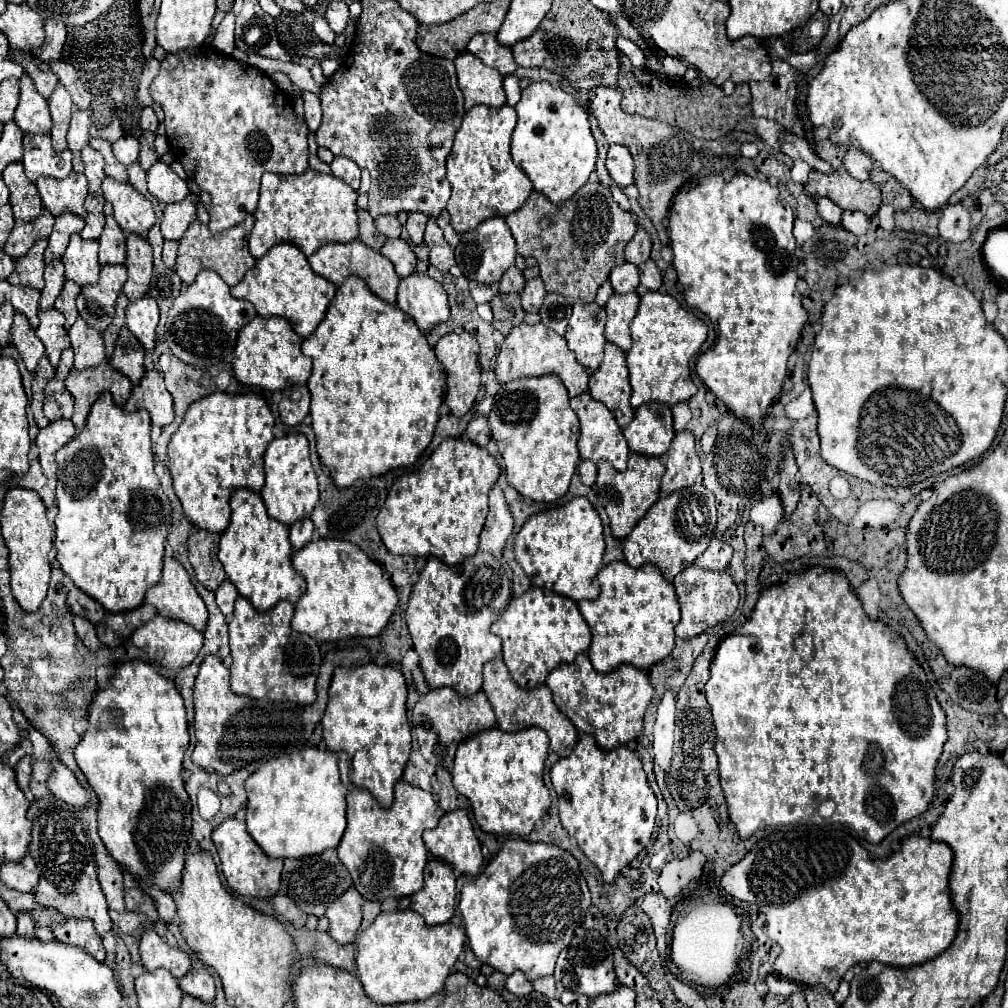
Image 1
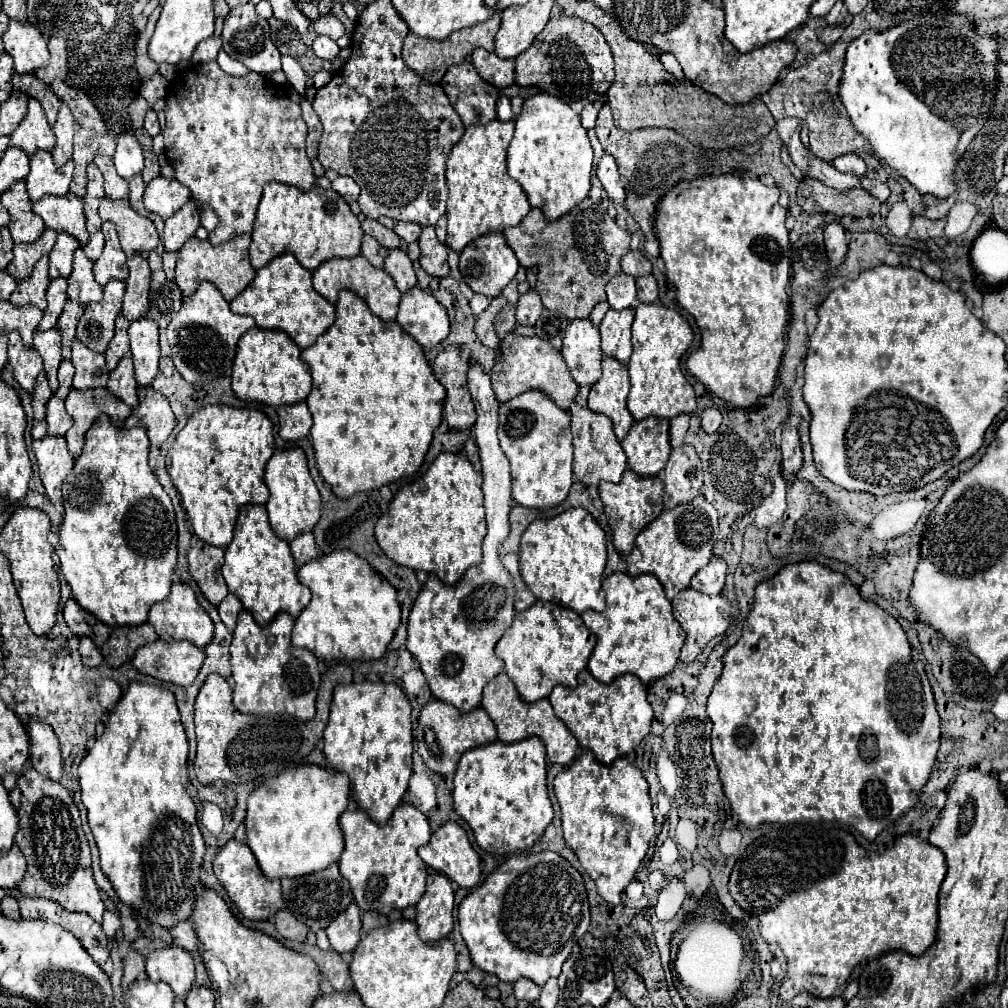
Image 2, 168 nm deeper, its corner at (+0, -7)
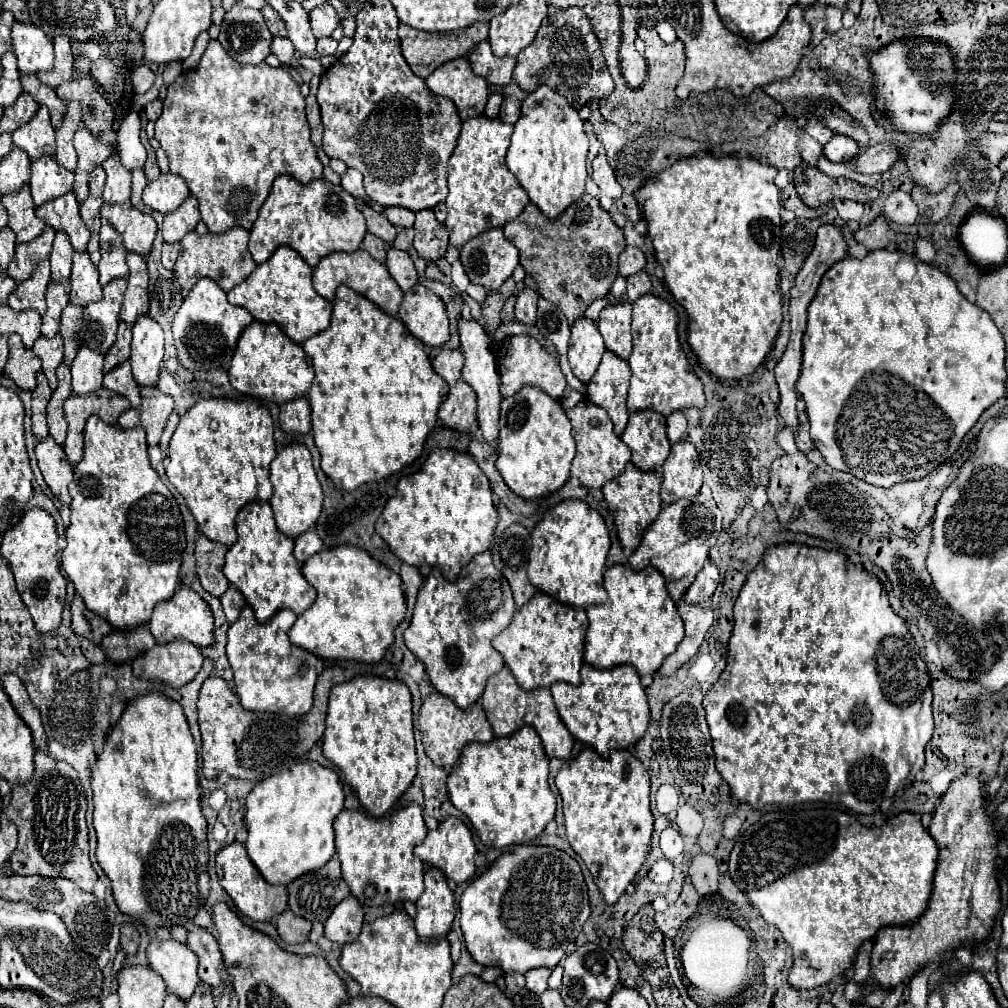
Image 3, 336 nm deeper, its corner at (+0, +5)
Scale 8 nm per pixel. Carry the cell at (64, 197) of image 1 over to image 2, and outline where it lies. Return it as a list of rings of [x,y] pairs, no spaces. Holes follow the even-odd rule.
[[[68,192],[66,196],[44,196],[40,202],[34,202],[32,212],[44,220],[46,228],[74,236],[80,242],[80,246],[84,246],[90,240],[90,234],[84,226],[86,222],[82,200],[72,192]]]

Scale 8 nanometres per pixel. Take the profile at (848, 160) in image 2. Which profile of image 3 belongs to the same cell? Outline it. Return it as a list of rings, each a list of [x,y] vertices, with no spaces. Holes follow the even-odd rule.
[[[836,134],[826,146],[824,146],[824,156],[830,160],[830,162],[846,162],[846,160],[852,160],[856,154],[860,152],[856,140],[848,138],[848,136],[842,136],[842,134]]]

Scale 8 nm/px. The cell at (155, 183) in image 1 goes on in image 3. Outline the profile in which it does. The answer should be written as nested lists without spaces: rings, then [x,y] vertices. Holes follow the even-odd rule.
[[[168,172],[168,174],[160,174],[160,178],[148,182],[142,198],[144,198],[144,204],[150,206],[152,210],[168,214],[168,212],[176,210],[188,194],[190,192],[186,188],[186,182],[178,174]]]

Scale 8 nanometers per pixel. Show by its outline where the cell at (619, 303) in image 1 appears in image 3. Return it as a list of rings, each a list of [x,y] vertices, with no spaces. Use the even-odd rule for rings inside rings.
[[[630,302],[608,304],[598,318],[598,330],[604,336],[606,348],[620,358],[628,358],[632,352],[632,334],[630,334]]]

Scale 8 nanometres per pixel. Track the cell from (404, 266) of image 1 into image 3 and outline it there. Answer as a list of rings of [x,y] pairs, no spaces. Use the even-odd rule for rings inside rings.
[[[390,248],[388,250],[388,258],[386,258],[386,266],[392,274],[392,278],[398,282],[398,286],[406,292],[408,288],[412,288],[416,282],[418,282],[418,274],[416,274],[416,268],[410,260],[410,254],[404,252],[404,250],[398,250],[398,248]]]

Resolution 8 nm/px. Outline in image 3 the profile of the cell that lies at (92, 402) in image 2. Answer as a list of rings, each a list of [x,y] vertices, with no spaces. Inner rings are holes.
[[[98,388],[96,392],[76,396],[72,394],[64,402],[64,414],[68,420],[68,436],[64,442],[64,452],[72,464],[78,464],[82,458],[82,434],[84,424],[92,414],[98,414],[106,424],[116,424],[118,416],[130,408],[130,402],[106,388]]]

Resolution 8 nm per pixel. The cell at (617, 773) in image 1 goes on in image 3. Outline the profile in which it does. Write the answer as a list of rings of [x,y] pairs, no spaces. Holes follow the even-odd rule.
[[[584,748],[556,774],[556,788],[564,804],[566,838],[594,876],[604,900],[614,904],[646,860],[652,836],[650,776],[628,750],[614,750],[608,758]]]

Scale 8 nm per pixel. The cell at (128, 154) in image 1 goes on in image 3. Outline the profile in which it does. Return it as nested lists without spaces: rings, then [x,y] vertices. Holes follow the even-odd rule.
[[[136,110],[126,114],[118,128],[116,138],[116,154],[120,156],[120,162],[128,170],[142,168],[146,162],[146,150],[140,142],[140,116]]]

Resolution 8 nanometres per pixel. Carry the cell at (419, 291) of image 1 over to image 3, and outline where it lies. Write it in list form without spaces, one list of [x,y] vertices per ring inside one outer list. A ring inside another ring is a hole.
[[[422,284],[404,292],[398,318],[408,326],[412,336],[428,346],[444,346],[450,338],[444,302]]]

